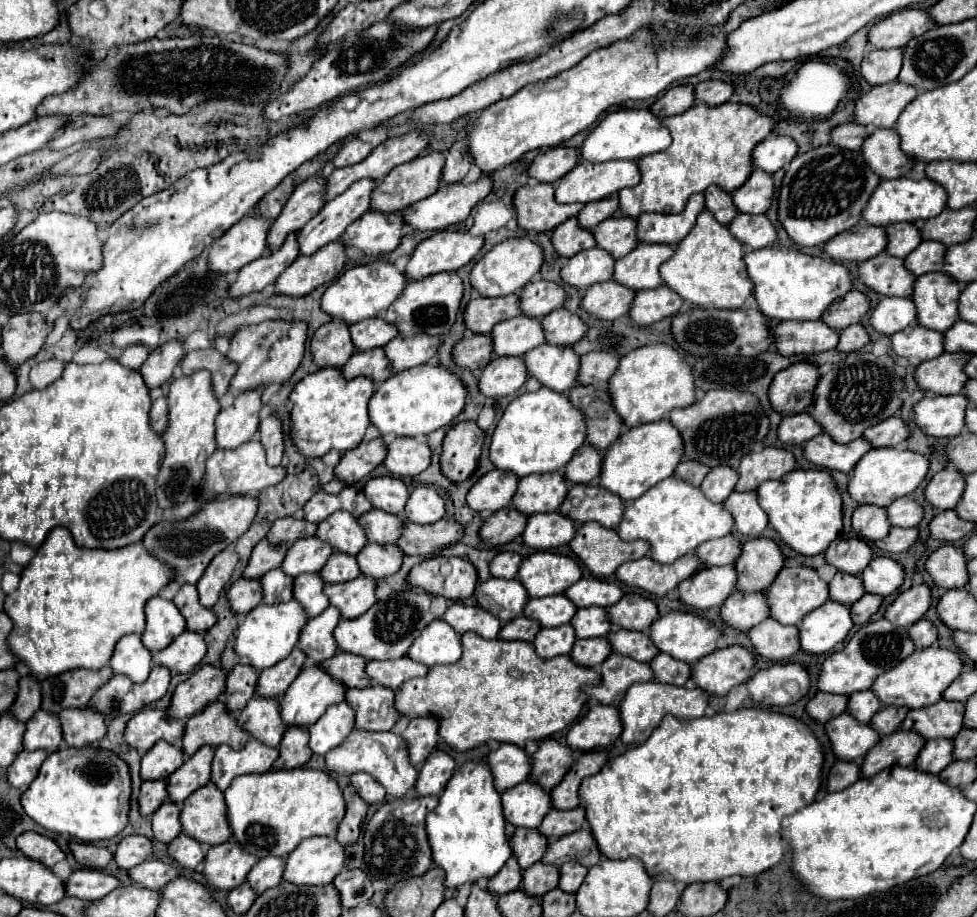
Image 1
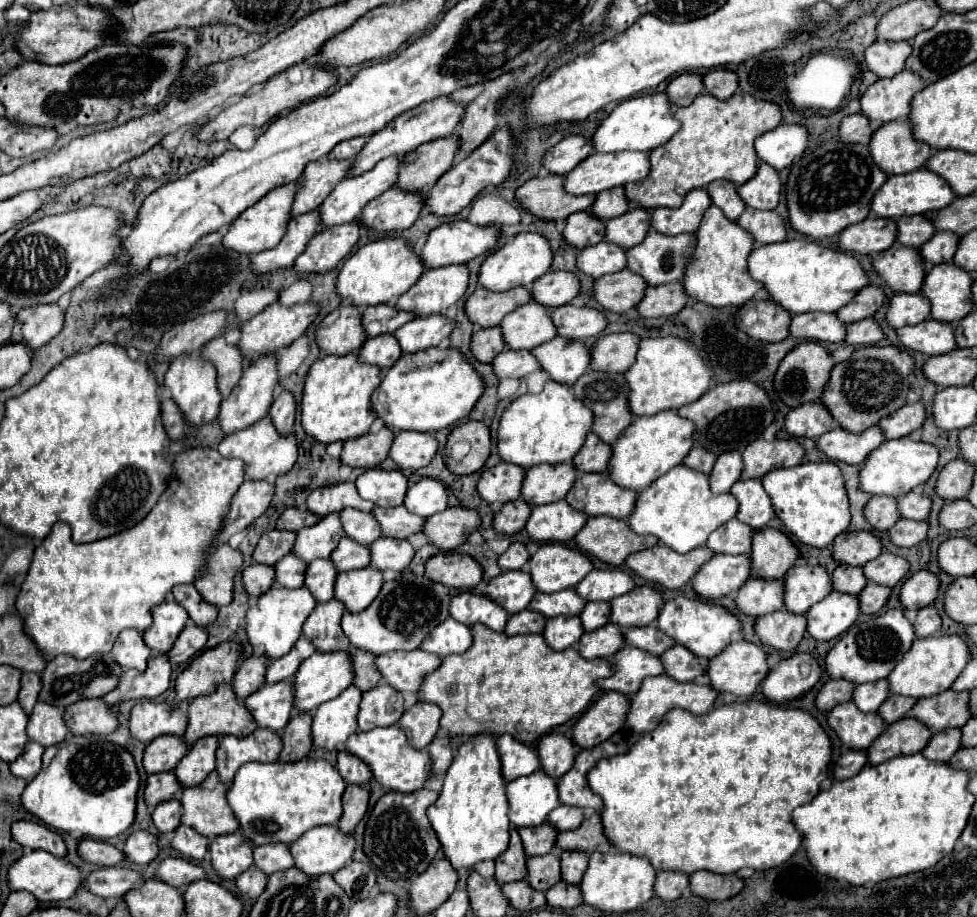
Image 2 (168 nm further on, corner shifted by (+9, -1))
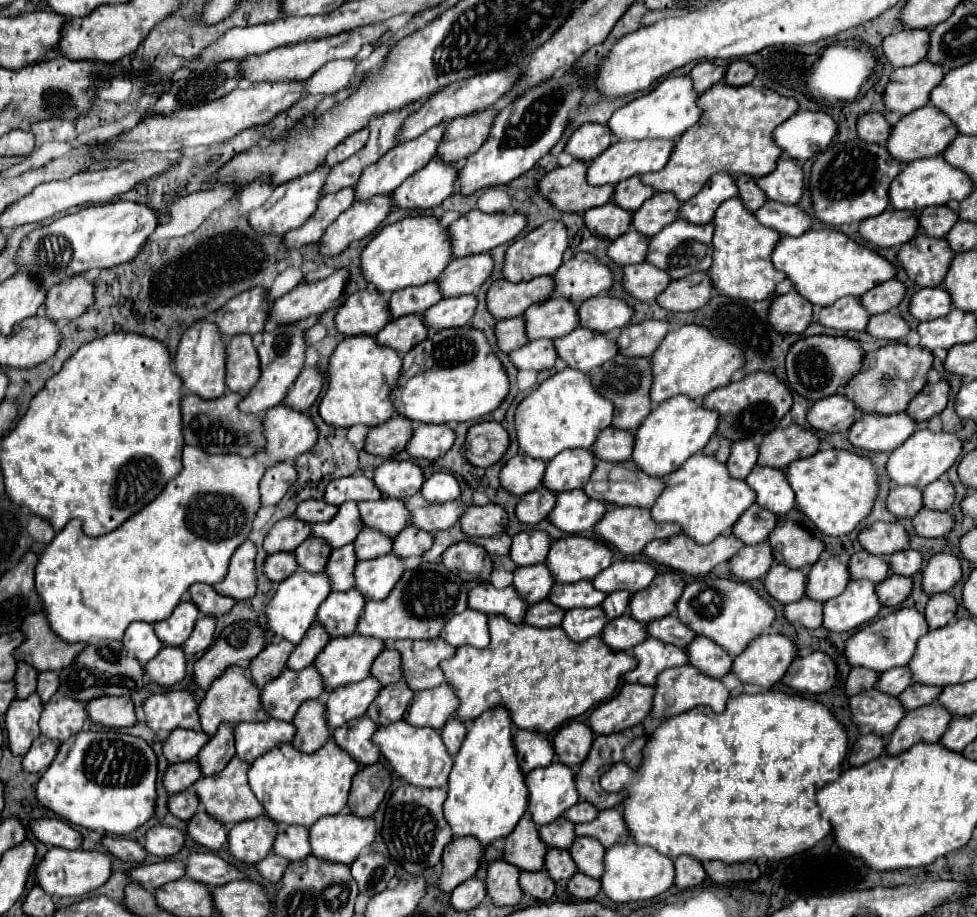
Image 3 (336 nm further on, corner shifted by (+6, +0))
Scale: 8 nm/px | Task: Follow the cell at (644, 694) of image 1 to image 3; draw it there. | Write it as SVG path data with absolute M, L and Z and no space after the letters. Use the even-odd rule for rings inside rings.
M682 665L676 669L666 669L658 675L656 685L654 685L654 707L650 711L650 717L668 719L668 717L684 713L696 705L710 705L716 713L720 713L720 711L724 711L726 701L728 701L728 689L724 689L724 685L718 679L700 675L690 665Z

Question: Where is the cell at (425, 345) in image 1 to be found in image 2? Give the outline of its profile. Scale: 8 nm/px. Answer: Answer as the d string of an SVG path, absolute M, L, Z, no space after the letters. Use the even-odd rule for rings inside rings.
M447 314L441 316L423 316L413 318L411 322L403 324L395 338L401 344L403 352L417 352L431 346L439 346L455 328L455 320Z

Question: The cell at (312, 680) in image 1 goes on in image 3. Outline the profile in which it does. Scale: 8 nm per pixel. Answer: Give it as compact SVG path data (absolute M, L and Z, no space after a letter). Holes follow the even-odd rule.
M358 633L330 639L314 661L314 667L324 683L324 691L366 679L368 667L372 667L372 659L382 649L384 643L380 643L380 639L364 637Z

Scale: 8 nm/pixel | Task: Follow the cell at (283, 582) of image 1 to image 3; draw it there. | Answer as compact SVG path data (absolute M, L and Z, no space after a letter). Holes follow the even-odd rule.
M308 537L296 551L294 551L294 557L296 557L296 563L302 571L306 573L322 573L324 571L324 555L326 555L326 561L328 561L328 555L330 555L330 547L318 539L318 537Z

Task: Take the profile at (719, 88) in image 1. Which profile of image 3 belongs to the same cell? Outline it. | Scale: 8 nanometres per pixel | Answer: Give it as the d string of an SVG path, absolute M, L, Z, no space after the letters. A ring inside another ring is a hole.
M734 61L726 69L724 83L732 85L732 87L742 87L742 85L748 85L754 79L754 73L756 73L756 69L750 63L746 63L746 61Z

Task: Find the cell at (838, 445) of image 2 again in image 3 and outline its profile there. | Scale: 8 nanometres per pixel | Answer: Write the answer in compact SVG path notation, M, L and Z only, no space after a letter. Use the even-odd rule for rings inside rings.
M906 413L896 415L862 415L848 431L848 441L864 451L890 453L902 445L916 429Z

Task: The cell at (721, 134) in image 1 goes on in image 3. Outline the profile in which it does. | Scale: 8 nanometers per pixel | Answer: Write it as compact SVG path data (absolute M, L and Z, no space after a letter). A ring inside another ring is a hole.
M716 83L698 99L698 107L702 109L700 121L688 129L674 145L674 151L662 171L642 175L642 183L652 187L656 193L674 193L680 203L688 201L700 187L714 175L714 173L728 173L728 175L750 175L750 177L764 177L776 167L776 159L780 157L780 149L772 143L772 131L792 117L798 109L798 103L790 97L782 97L772 89L758 89L752 85L744 87L730 87L724 83Z

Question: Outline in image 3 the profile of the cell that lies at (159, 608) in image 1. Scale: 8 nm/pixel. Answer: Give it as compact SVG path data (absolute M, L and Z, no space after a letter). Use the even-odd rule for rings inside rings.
M184 599L178 603L178 607L168 619L158 621L154 625L154 633L166 647L180 647L192 633L196 619L198 619L198 607L190 599Z

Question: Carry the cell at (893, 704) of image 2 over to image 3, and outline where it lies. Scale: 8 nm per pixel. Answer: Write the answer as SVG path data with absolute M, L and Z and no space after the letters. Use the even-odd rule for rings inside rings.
M914 683L914 685L910 685L906 691L902 691L902 693L898 695L898 699L900 699L902 707L904 707L906 711L910 711L910 709L918 709L918 707L924 707L924 705L934 703L936 697L940 695L940 691L942 691L940 687L928 687L928 685L918 685L918 683Z

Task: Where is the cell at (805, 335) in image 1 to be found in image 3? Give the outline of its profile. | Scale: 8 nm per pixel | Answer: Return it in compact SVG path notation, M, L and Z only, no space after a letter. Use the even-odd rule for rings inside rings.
M848 297L848 299L838 299L830 307L824 307L818 313L816 323L836 331L864 331L868 317L870 315L860 307L860 301Z

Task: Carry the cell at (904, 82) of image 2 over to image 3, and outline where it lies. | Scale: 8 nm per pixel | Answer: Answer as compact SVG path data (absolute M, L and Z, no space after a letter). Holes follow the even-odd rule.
M920 61L912 67L896 69L884 89L884 107L900 115L912 113L928 105L930 91L942 81L942 67L932 67L928 61Z

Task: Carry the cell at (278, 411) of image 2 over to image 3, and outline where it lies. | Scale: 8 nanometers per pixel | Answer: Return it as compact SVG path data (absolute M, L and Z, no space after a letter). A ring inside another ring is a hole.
M304 367L302 373L298 375L294 387L288 391L286 399L282 401L282 405L286 405L288 409L294 409L294 411L300 411L300 413L308 411L310 405L320 395L322 379L324 377L316 367Z

